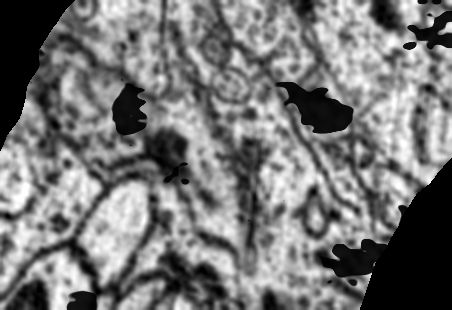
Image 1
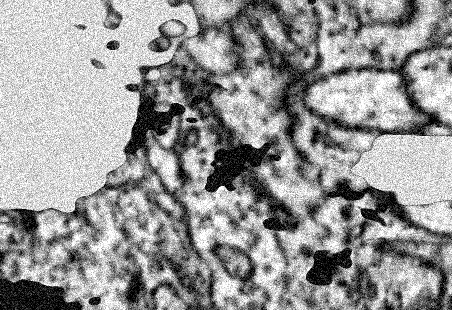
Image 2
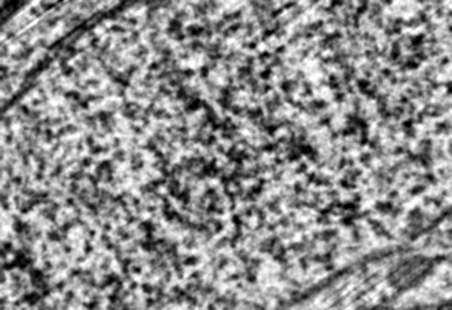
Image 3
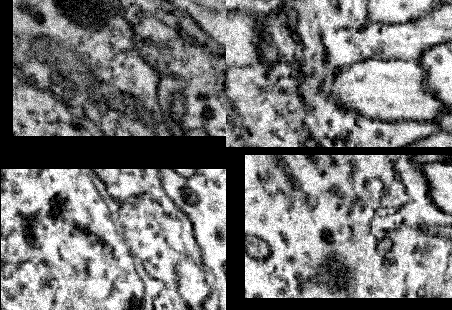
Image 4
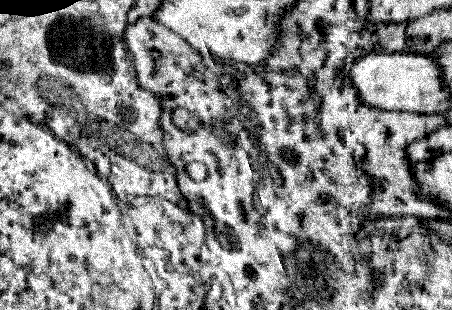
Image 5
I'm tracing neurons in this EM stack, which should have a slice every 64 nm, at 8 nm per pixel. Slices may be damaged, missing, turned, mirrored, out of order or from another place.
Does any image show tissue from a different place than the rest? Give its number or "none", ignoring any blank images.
3

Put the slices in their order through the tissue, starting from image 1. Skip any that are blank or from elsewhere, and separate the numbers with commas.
1, 2, 4, 5

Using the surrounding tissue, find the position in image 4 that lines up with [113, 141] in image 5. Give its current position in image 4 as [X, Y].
[119, 106]

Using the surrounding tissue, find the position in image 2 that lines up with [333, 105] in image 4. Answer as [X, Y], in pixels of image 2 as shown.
[333, 114]

